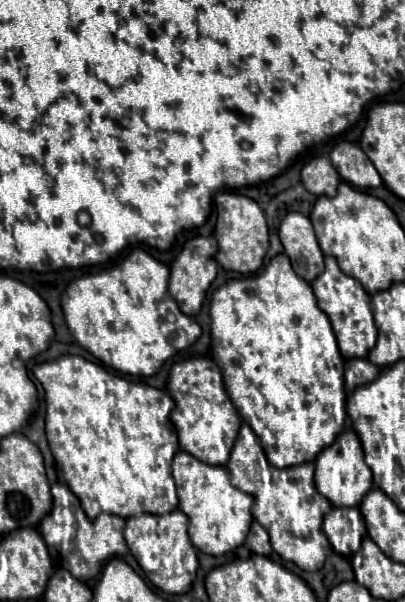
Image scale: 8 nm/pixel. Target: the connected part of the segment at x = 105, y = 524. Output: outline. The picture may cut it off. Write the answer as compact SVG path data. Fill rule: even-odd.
M62 482L52 486L52 496L54 496L54 508L42 520L40 534L48 546L48 552L50 552L54 566L70 570L70 574L74 574L74 578L78 578L80 582L88 582L100 574L102 566L110 558L124 556L128 552L128 546L124 542L124 536L122 536L124 520L120 516L100 514L94 522L90 522L90 518L80 508L78 498Z

